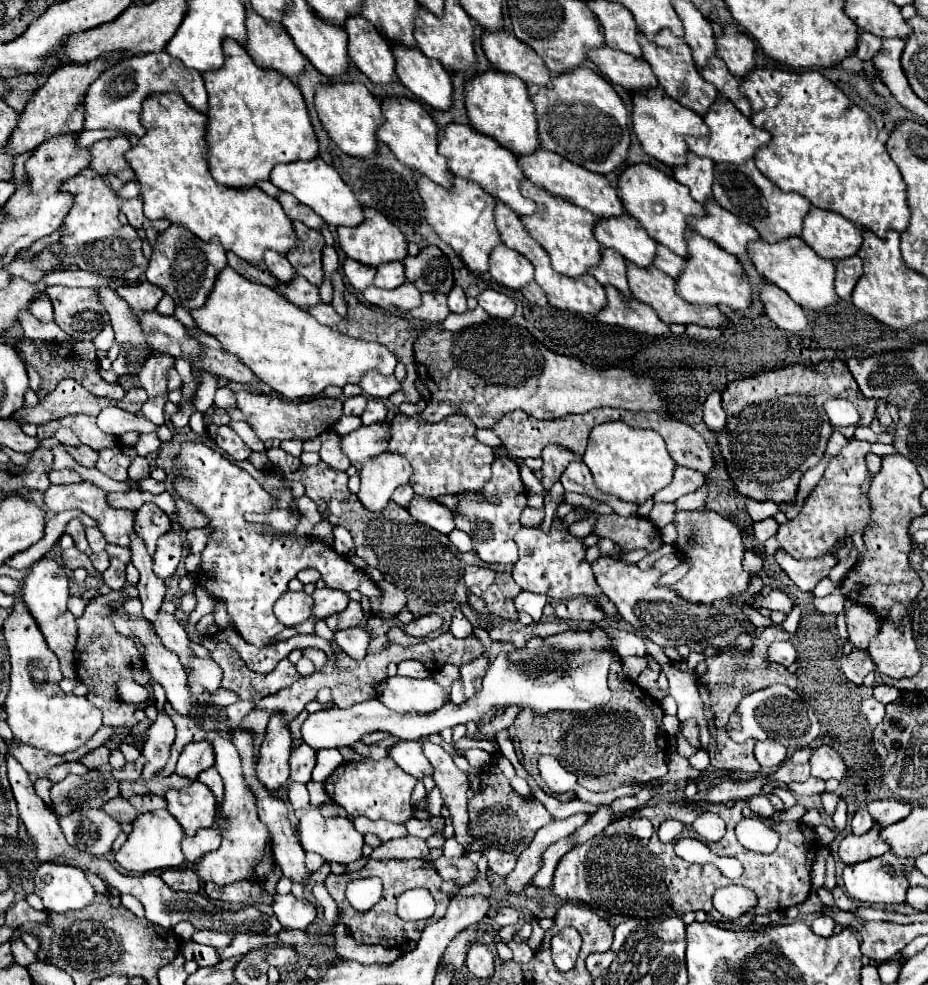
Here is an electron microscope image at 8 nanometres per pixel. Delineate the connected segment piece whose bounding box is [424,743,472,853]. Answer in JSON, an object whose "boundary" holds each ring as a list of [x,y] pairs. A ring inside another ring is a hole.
{"boundary":[[[426,743],[424,745],[424,755],[428,757],[428,761],[434,767],[434,781],[436,787],[442,793],[444,805],[450,811],[450,821],[454,827],[454,835],[456,841],[464,847],[464,853],[470,851],[470,843],[472,843],[472,835],[470,835],[470,827],[468,827],[468,797],[466,791],[470,787],[470,779],[464,771],[460,771],[450,753],[434,743]]]}

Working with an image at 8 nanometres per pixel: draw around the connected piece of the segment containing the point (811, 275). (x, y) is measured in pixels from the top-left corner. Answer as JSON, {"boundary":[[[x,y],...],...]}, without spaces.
{"boundary":[[[800,237],[796,239],[780,239],[776,243],[768,243],[764,239],[756,239],[748,243],[748,257],[752,259],[756,271],[770,283],[784,289],[800,307],[822,311],[838,301],[838,295],[832,287],[834,283],[834,263],[816,255],[812,247],[808,247]]]}

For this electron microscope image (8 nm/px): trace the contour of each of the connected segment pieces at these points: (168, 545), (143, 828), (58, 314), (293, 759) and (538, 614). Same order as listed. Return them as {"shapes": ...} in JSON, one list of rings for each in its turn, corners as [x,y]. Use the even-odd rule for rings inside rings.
{"shapes":[[[[170,529],[168,533],[164,533],[160,539],[158,539],[158,545],[156,545],[156,553],[152,555],[154,557],[154,573],[162,579],[168,579],[180,559],[182,559],[182,537],[178,535],[178,531]]],[[[166,809],[144,813],[132,823],[132,831],[128,833],[126,843],[114,853],[116,863],[128,873],[146,873],[154,869],[178,869],[184,867],[184,855],[180,851],[180,841],[184,839],[180,823],[172,819]]],[[[54,285],[46,287],[46,295],[54,305],[56,325],[72,339],[92,341],[110,321],[94,289]]],[[[308,745],[296,747],[290,755],[290,781],[308,783],[314,763],[316,763],[316,751],[312,751]]],[[[520,591],[514,597],[514,605],[518,611],[526,611],[528,615],[532,615],[534,621],[542,619],[542,609],[546,605],[544,595],[536,595],[536,593],[528,593],[528,591]]]]}

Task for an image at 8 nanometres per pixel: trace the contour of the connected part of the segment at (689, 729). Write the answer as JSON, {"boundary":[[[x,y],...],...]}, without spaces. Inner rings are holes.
{"boundary":[[[688,719],[682,723],[681,732],[686,735],[686,739],[690,741],[690,745],[694,745],[696,749],[702,749],[702,743],[698,739],[698,725],[694,719]]]}

